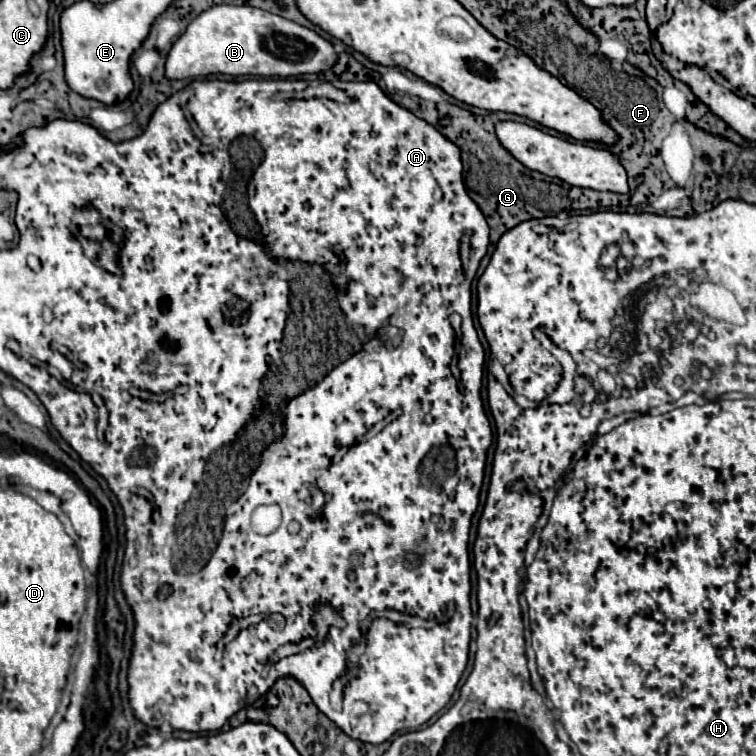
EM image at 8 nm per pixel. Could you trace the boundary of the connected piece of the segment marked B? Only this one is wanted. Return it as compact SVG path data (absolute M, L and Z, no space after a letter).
M217 4L189 22L181 38L171 46L165 62L165 78L187 80L197 76L299 76L317 74L337 62L333 46L309 28L253 6Z

